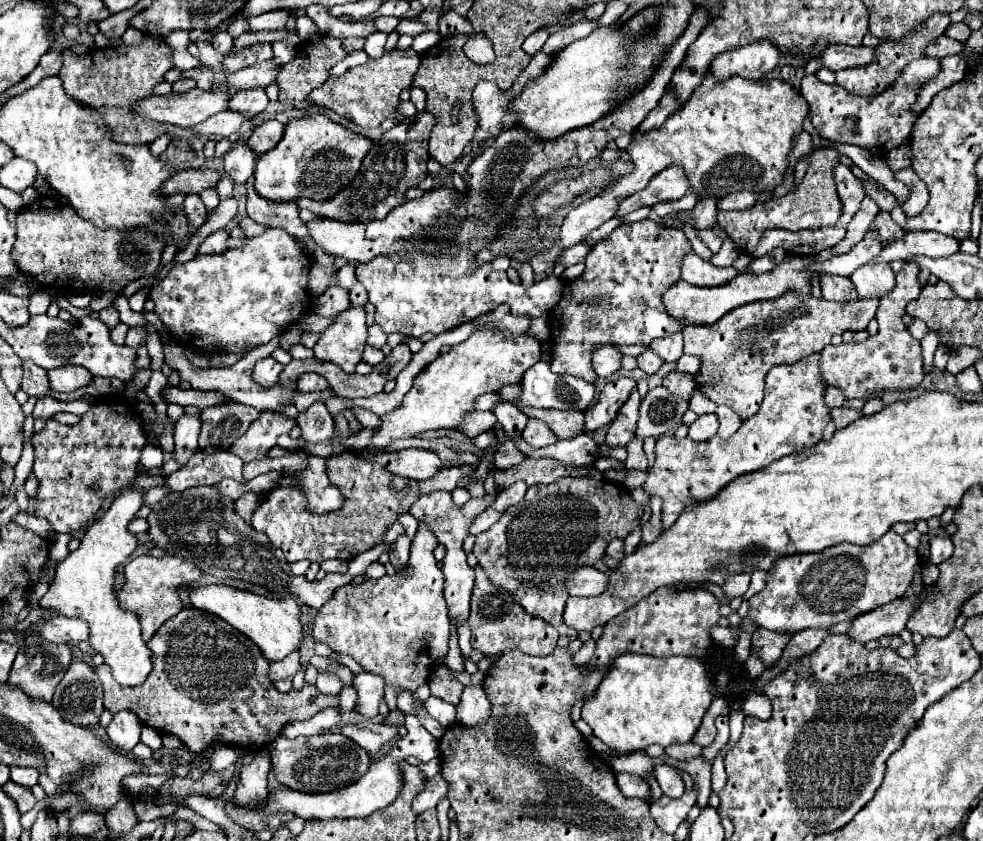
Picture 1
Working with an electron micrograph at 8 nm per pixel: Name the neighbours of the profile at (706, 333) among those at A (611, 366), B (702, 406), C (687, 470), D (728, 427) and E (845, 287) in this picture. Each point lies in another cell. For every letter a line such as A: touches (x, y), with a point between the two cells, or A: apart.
A: apart
B: touches (706, 397)
C: touches (767, 374)
D: touches (732, 410)
E: touches (838, 302)

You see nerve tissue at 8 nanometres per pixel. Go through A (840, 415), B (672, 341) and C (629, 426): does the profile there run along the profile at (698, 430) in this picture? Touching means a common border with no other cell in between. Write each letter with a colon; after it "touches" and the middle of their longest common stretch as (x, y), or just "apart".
A: apart
B: apart
C: apart

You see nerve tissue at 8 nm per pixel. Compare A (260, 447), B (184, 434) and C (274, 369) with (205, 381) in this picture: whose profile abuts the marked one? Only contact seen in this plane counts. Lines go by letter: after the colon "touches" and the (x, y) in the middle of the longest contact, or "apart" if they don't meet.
A: touches (268, 410)
B: apart
C: touches (257, 382)

